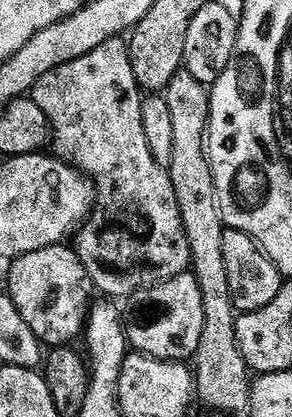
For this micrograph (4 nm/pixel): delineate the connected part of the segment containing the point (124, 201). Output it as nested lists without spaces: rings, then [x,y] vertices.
[[[112,38],[87,55],[60,64],[55,70],[41,76],[32,90],[31,98],[39,110],[43,110],[51,125],[52,151],[65,163],[73,165],[78,172],[85,173],[95,181],[95,203],[88,220],[80,229],[79,237],[85,243],[84,255],[88,257],[88,267],[105,271],[98,276],[96,273],[96,291],[98,288],[105,298],[128,298],[150,284],[159,284],[162,280],[170,280],[190,271],[191,250],[183,218],[179,214],[175,186],[168,171],[156,164],[143,130],[143,92],[137,87],[128,43],[121,38]]]

